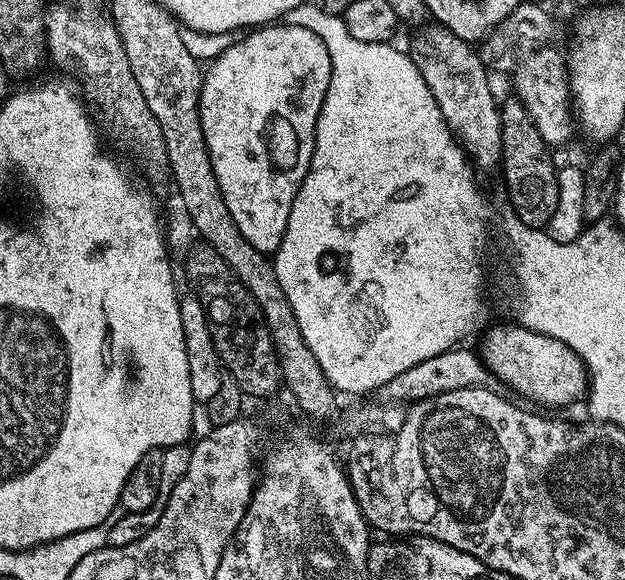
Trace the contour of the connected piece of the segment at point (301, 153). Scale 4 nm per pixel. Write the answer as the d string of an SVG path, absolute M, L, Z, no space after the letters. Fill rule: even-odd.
M280 21L275 25L257 27L240 38L233 41L203 72L204 84L200 90L202 133L214 165L214 177L218 177L218 189L222 189L222 197L226 201L226 209L230 209L230 217L234 217L234 225L238 225L242 237L246 237L254 249L271 256L278 245L282 245L294 197L298 197L298 189L310 169L318 113L322 109L326 89L330 89L332 66L330 53L326 53L326 45L322 45L322 37L297 23Z

